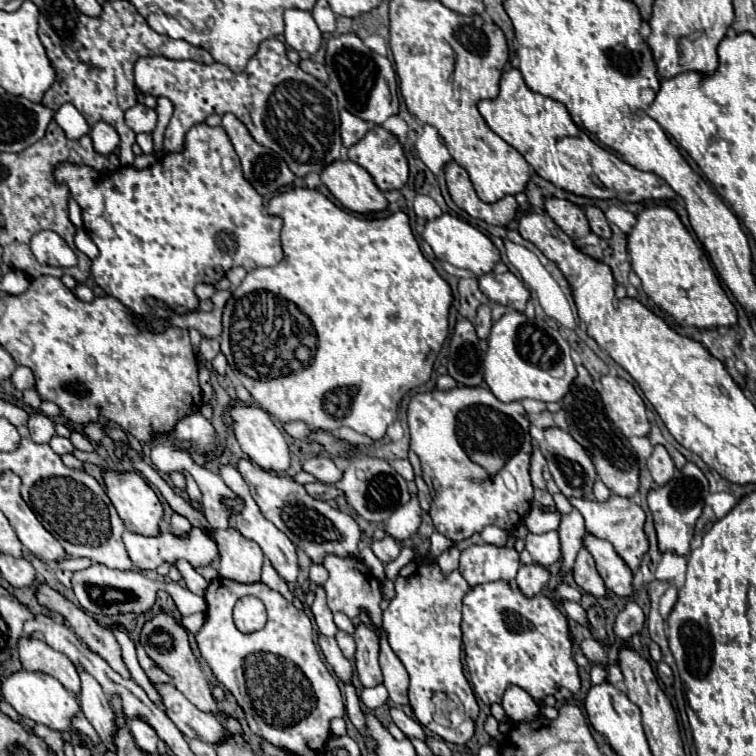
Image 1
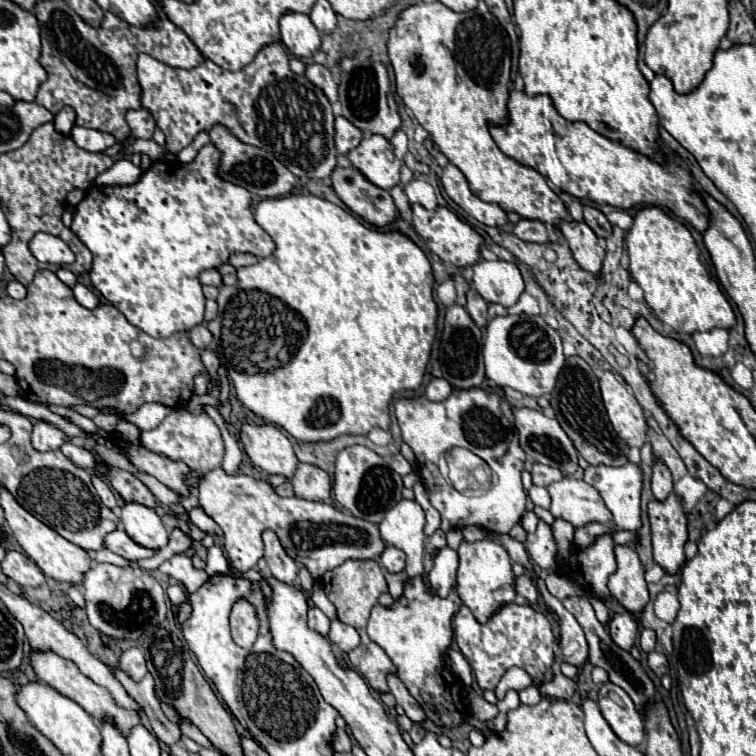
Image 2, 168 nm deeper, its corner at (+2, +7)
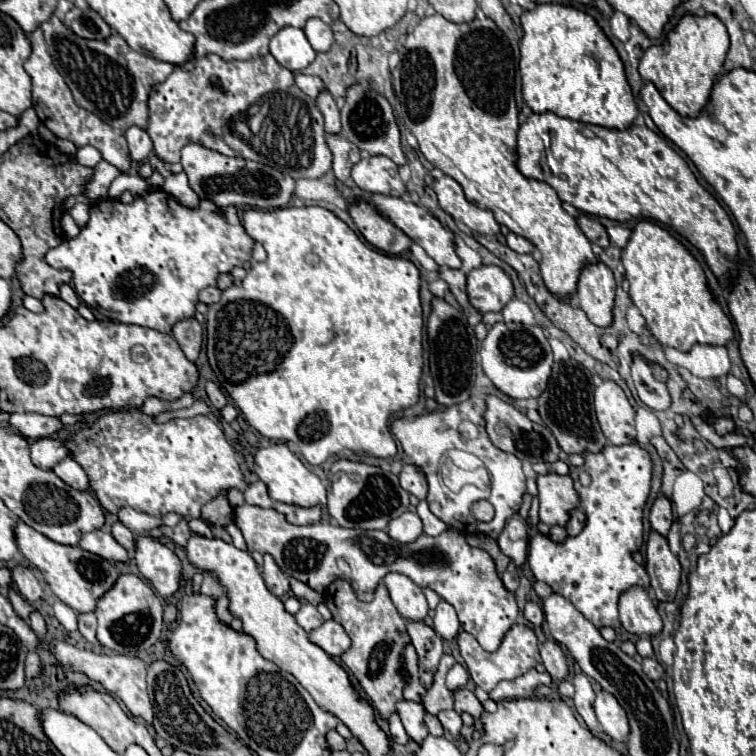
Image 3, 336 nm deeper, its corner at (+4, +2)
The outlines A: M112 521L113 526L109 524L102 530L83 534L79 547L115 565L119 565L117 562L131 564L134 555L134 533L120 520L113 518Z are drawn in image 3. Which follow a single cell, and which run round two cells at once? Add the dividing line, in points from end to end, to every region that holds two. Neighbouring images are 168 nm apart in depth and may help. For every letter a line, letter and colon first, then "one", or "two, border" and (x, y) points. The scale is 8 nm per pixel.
A: two, border (108, 526), (110, 533), (132, 556)

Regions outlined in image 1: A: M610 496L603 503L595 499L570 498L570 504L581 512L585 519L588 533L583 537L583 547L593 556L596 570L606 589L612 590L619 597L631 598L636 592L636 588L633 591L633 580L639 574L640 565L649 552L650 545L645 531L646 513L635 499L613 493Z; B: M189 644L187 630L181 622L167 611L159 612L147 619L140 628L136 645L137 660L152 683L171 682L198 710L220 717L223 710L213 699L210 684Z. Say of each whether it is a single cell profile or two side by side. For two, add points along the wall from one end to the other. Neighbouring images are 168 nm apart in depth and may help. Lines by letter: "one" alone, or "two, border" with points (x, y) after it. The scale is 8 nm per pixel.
A: two, border (588, 534), (606, 539), (635, 576)
B: two, border (138, 643), (169, 675), (171, 681)

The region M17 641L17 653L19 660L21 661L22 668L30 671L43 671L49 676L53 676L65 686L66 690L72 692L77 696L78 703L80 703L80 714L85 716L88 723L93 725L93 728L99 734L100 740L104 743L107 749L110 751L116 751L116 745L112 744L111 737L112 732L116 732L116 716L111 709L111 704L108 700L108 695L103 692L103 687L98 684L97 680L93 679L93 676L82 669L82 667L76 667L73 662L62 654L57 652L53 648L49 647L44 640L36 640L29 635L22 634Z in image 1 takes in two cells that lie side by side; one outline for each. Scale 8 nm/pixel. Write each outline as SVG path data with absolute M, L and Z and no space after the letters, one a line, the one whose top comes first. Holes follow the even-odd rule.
M22 634L18 639L16 650L22 668L46 672L59 680L73 695L80 694L81 683L76 665L65 654L50 648L44 640L36 640L29 635Z
M76 667L76 670L81 683L80 694L77 696L80 714L93 725L104 746L110 751L116 751L116 745L111 741L112 732L116 732L116 716L111 709L108 695L89 672L84 671L82 667Z

